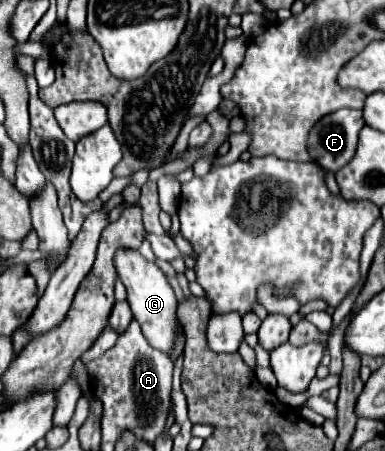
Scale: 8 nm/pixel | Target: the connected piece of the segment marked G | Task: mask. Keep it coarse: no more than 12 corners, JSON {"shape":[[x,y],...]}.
{"shape":[[119,249],[113,263],[151,347],[169,353],[177,299],[155,261]]}

